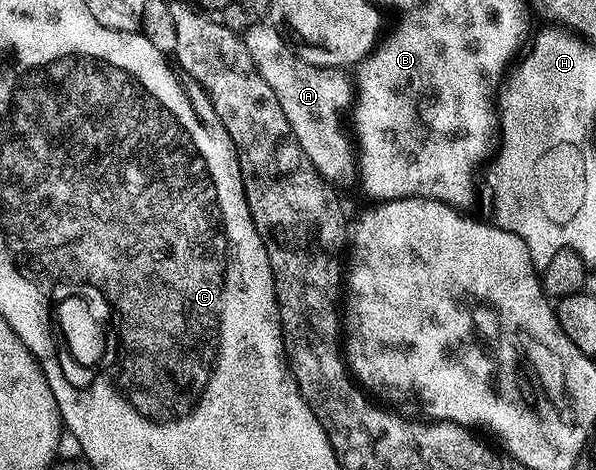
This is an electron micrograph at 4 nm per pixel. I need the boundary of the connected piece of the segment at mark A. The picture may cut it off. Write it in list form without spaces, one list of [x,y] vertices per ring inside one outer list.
[[[263,20],[254,26],[250,26],[244,32],[244,41],[260,76],[268,80],[272,92],[276,92],[276,100],[280,100],[280,108],[284,108],[284,116],[288,116],[288,124],[308,160],[318,169],[320,174],[331,184],[346,182],[353,179],[356,174],[356,146],[351,135],[342,131],[342,113],[351,109],[356,98],[356,87],[349,73],[338,68],[323,68],[308,64],[290,45],[284,37],[281,29],[269,21]]]

